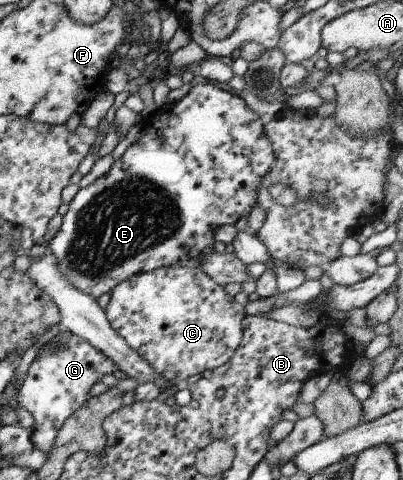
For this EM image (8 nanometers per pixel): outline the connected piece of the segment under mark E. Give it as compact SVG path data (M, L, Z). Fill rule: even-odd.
M210 83L190 87L187 94L180 100L162 105L151 115L140 119L138 123L141 131L140 137L125 149L124 153L110 165L110 169L102 177L98 177L90 185L78 189L68 203L68 210L61 218L58 232L49 239L48 245L46 245L47 251L54 255L58 271L62 273L64 279L68 283L72 283L74 289L90 295L92 299L97 299L100 295L112 291L118 283L122 283L132 275L148 273L148 271L171 265L199 268L200 259L204 259L204 255L213 252L212 233L224 225L234 226L240 217L246 217L244 214L248 213L253 205L256 205L256 193L260 189L260 179L264 179L264 175L268 175L268 171L272 169L273 163L276 161L270 140L267 135L263 134L263 122L264 120L246 105L239 94L235 94L233 91L228 93L228 91L219 89L216 85L210 85Z

